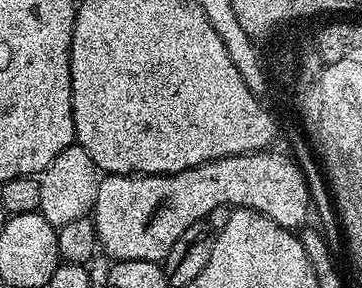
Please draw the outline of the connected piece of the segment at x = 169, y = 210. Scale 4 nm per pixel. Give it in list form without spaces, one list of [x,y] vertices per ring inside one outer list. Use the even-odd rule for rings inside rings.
[[[265,149],[254,154],[218,158],[176,174],[109,174],[100,177],[93,217],[102,253],[107,253],[115,262],[145,260],[162,263],[185,228],[207,220],[213,208],[222,205],[256,210],[286,230],[298,231],[308,225],[310,218],[307,217],[313,214],[307,181],[294,157],[271,153],[270,149]]]

